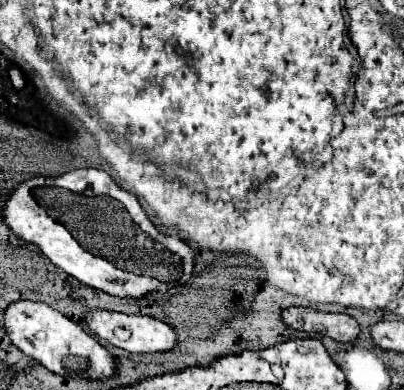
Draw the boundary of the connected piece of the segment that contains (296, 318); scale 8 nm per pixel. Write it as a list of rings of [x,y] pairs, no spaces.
[[[287,308],[281,318],[291,328],[305,330],[311,336],[321,334],[335,342],[355,342],[359,334],[359,324],[349,314],[327,314],[313,308]]]

